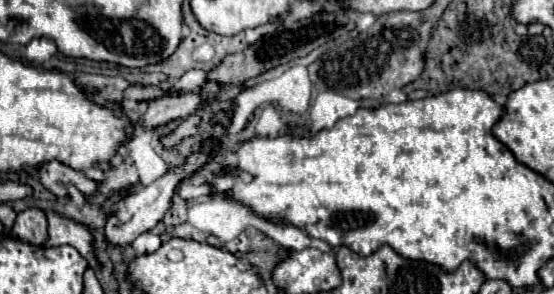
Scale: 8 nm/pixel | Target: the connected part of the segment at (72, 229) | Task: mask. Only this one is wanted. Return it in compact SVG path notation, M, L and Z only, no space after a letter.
M46 213L46 215L48 215L50 231L46 246L58 247L62 245L72 245L72 247L76 247L76 249L80 251L82 257L88 259L90 267L96 269L98 263L96 263L96 259L92 257L92 235L90 235L90 231L88 231L84 225L72 221L72 219L68 219L68 217L62 217L62 215L58 215L58 213Z

